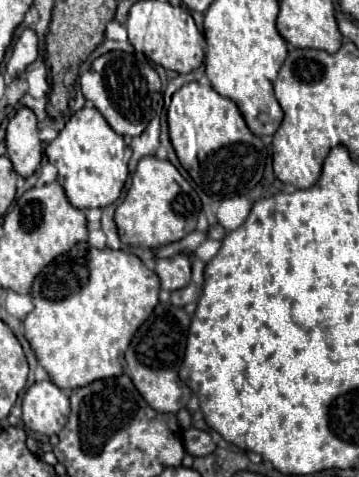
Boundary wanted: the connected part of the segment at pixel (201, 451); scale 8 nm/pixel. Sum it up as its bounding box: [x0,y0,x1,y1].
[183,427,217,457]

